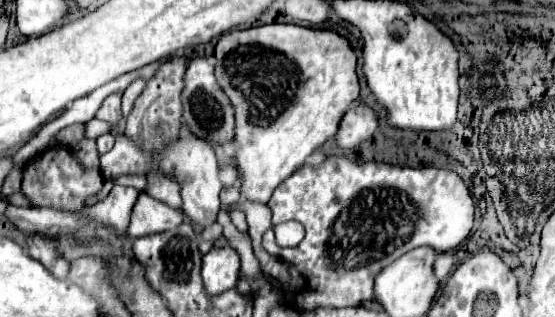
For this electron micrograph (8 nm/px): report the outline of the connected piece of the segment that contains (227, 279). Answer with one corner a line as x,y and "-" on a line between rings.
232,247
224,249
210,249
202,257
202,281
206,295
214,297
238,283
240,259

